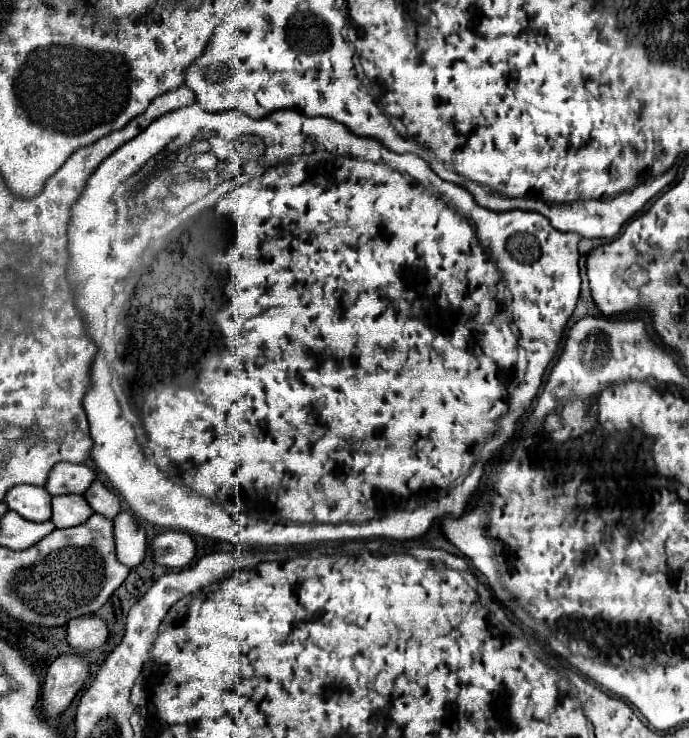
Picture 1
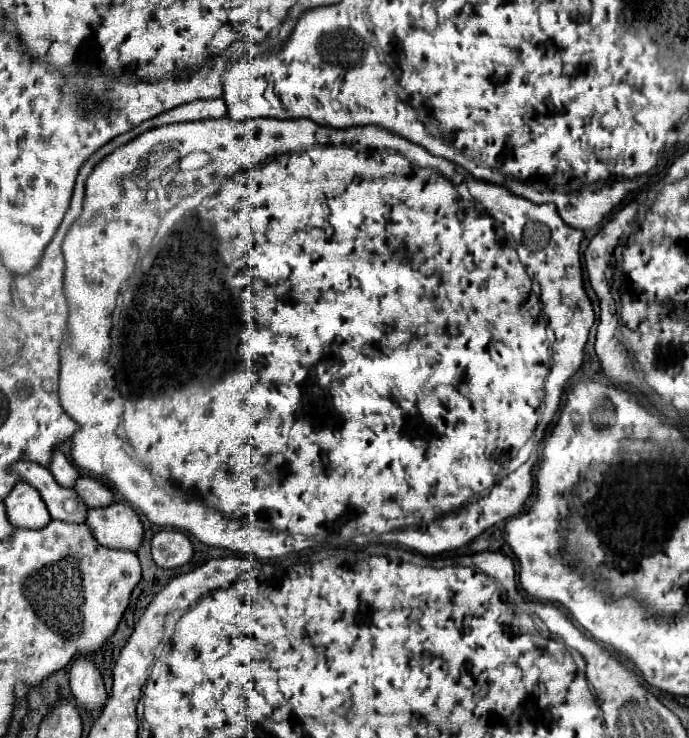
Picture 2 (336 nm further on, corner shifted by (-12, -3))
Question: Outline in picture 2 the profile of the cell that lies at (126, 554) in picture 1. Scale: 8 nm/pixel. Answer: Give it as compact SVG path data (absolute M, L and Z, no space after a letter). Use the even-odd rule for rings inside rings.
M112 503L102 509L88 509L86 523L90 525L96 541L104 547L136 553L142 543L142 521L126 503Z

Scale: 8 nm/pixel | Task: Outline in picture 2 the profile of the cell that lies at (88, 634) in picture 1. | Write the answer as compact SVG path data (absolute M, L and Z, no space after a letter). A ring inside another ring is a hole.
M82 655L72 663L70 669L70 689L76 703L86 709L102 709L106 705L106 689L96 663Z

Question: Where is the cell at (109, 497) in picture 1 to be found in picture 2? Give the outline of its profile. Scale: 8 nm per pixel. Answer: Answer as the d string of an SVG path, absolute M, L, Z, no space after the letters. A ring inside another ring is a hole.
M80 477L76 481L74 489L80 493L82 501L88 507L106 507L106 505L112 505L114 503L114 491L108 485L96 481L96 479Z

